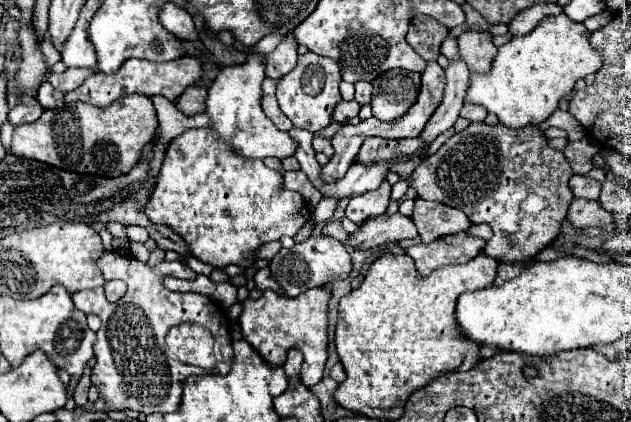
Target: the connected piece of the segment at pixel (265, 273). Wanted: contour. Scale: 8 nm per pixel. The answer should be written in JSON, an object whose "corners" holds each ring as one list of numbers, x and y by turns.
{"corners":[[262,268,262,270,258,270,258,272,254,274,254,284,256,284,256,288,258,288,260,292,264,292,264,290,274,290,274,292,282,294,282,288,270,278,270,270,268,270,268,268]]}

